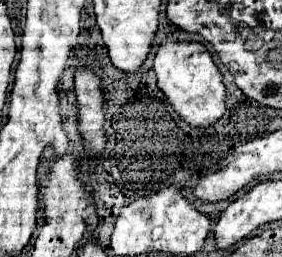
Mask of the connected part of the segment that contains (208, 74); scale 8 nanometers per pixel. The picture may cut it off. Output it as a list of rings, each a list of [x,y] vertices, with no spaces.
[[[166,39],[154,57],[154,71],[158,75],[158,87],[174,107],[178,117],[192,127],[206,129],[214,125],[226,113],[226,87],[222,83],[222,73],[212,61],[212,55],[202,43],[180,43]]]

